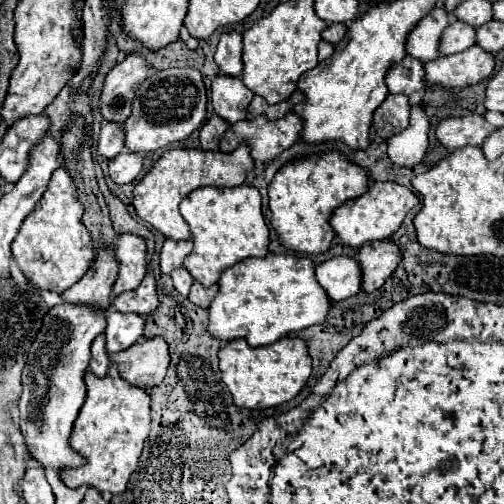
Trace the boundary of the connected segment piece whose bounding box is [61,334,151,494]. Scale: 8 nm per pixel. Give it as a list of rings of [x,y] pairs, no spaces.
[[[101,334],[91,344],[91,364],[89,364],[89,370],[85,372],[87,398],[83,408],[79,410],[79,416],[75,420],[75,426],[69,438],[71,446],[89,462],[81,468],[61,472],[61,480],[69,488],[79,488],[87,484],[87,486],[95,486],[99,492],[123,494],[127,488],[129,476],[137,468],[143,442],[151,430],[151,398],[147,390],[125,382],[119,376],[117,366],[115,364],[109,366],[109,364],[111,362],[105,348],[105,336]]]

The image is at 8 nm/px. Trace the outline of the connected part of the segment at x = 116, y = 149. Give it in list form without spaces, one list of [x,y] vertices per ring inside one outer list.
[[[105,122],[99,134],[99,142],[97,142],[97,152],[105,158],[115,158],[117,154],[121,154],[125,148],[125,130],[121,124],[117,122]]]

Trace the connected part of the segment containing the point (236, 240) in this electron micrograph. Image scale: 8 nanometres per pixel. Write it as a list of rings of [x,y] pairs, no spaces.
[[[253,186],[199,188],[181,202],[181,216],[189,224],[195,242],[193,252],[185,258],[185,268],[205,288],[217,284],[225,268],[251,256],[265,258],[269,254],[269,228],[261,212],[261,194]]]

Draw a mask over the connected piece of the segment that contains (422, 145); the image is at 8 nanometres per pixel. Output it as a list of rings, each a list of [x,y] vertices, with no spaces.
[[[421,104],[411,106],[411,122],[405,132],[387,140],[387,154],[395,166],[413,168],[421,164],[429,148],[429,122]]]

